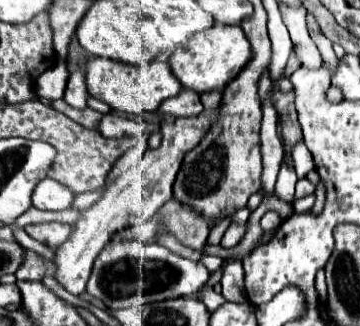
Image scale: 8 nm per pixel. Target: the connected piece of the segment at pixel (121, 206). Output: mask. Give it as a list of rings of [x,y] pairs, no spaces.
[[[205,110],[195,118],[177,118],[175,122],[163,122],[161,134],[163,142],[155,150],[147,150],[141,164],[129,168],[121,176],[117,176],[111,184],[105,186],[103,196],[81,212],[77,222],[73,224],[71,236],[55,250],[55,280],[73,296],[79,296],[85,292],[85,284],[89,280],[89,270],[93,266],[93,260],[101,252],[101,248],[121,230],[127,226],[143,226],[149,222],[149,218],[173,198],[173,182],[181,168],[183,156],[191,150],[191,146],[197,146],[197,142],[205,136],[203,130],[211,126],[211,122],[217,118],[217,110]]]

